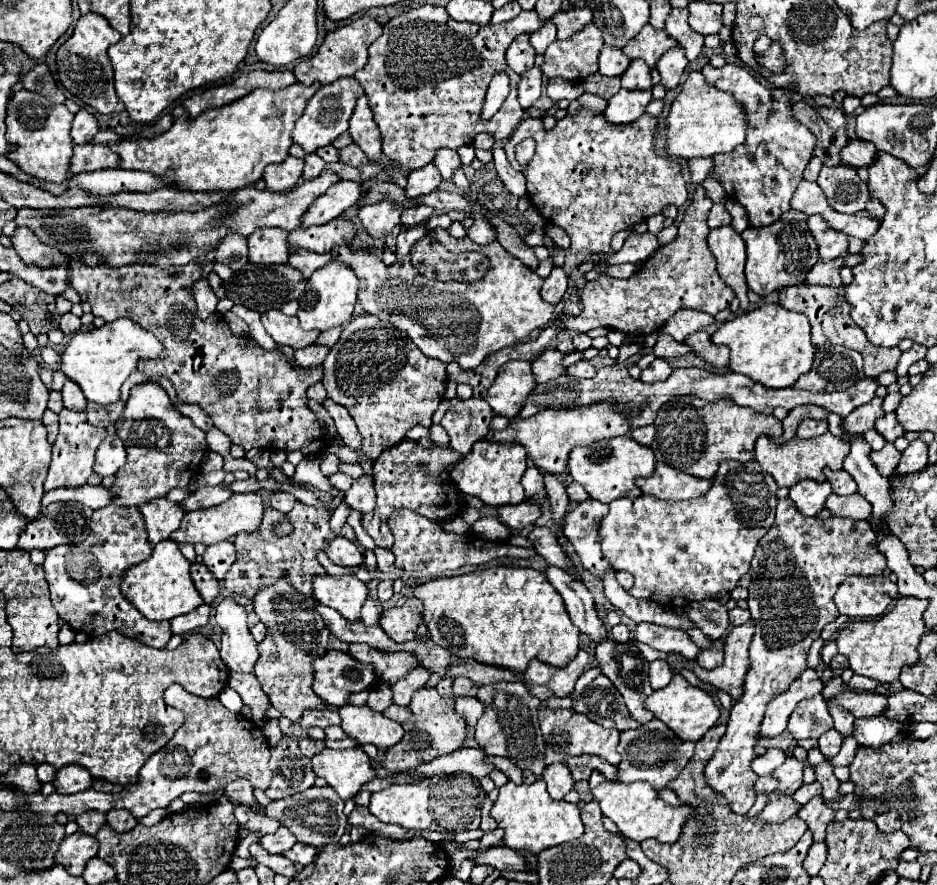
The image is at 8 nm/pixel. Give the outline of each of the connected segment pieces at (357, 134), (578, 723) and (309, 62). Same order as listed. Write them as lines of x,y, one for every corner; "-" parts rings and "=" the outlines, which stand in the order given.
362,95
358,99
356,109
350,117
350,129
348,131
354,137
354,143
366,153
366,157
370,161
382,159
382,137
380,137
378,125
374,123
366,95
=
542,705
538,709
538,719
540,719
540,729
544,735
544,745
546,745
546,765
552,765
556,761
568,761
568,757
578,757
578,755
598,755
606,759
610,765
620,763
620,753
616,751
618,745
618,731
616,729
604,729
602,725
592,723
586,715
578,715
572,709
548,709
=
362,15
360,19
354,19
350,25
338,27
336,31
330,31
326,35
326,39
322,41
318,53
310,59
300,61
294,67
294,75
298,79
298,83
302,85
312,85
314,81
320,81
322,85
328,85
340,77
346,75
354,75
358,69
362,69
366,65
366,57
368,57
368,47
372,41
376,41
382,35
382,27
370,19
368,15

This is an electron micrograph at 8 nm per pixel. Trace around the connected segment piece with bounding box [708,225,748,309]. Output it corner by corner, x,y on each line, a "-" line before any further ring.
732,225
712,229
708,235
708,245
712,255
718,263
720,277
732,287
740,301
740,309
748,309
748,285
744,277
744,263
746,263
746,245
740,233
732,229

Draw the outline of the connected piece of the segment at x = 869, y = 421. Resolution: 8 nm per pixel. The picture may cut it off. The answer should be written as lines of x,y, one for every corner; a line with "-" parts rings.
874,397
868,405
862,405
860,409
854,409
850,413
850,417
844,419
844,429
848,433
864,433
868,429
874,427
876,419
884,417
884,409
882,409
882,399

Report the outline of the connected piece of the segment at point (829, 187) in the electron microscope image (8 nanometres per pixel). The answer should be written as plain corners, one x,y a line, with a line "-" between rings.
822,167
818,185
822,187
828,205
838,213
854,215
864,211
868,201
868,187
852,167

